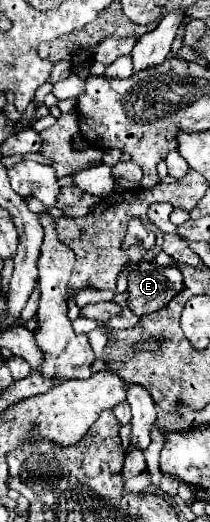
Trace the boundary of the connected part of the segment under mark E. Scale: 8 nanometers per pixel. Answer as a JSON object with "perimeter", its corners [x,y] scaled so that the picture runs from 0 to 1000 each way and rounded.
{"perimeter":[[[619,502],[610,525],[610,590],[648,605],[695,605],[714,598],[790,586],[867,556],[867,525],[819,510],[752,510],[733,502]]]}

